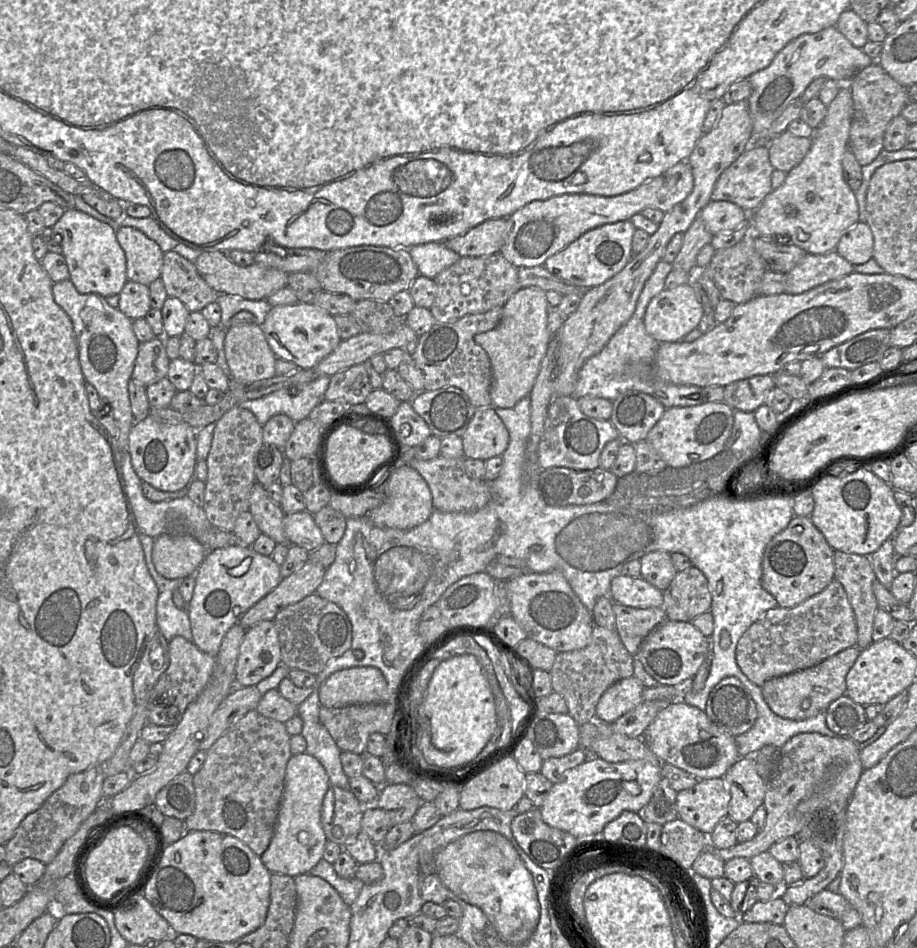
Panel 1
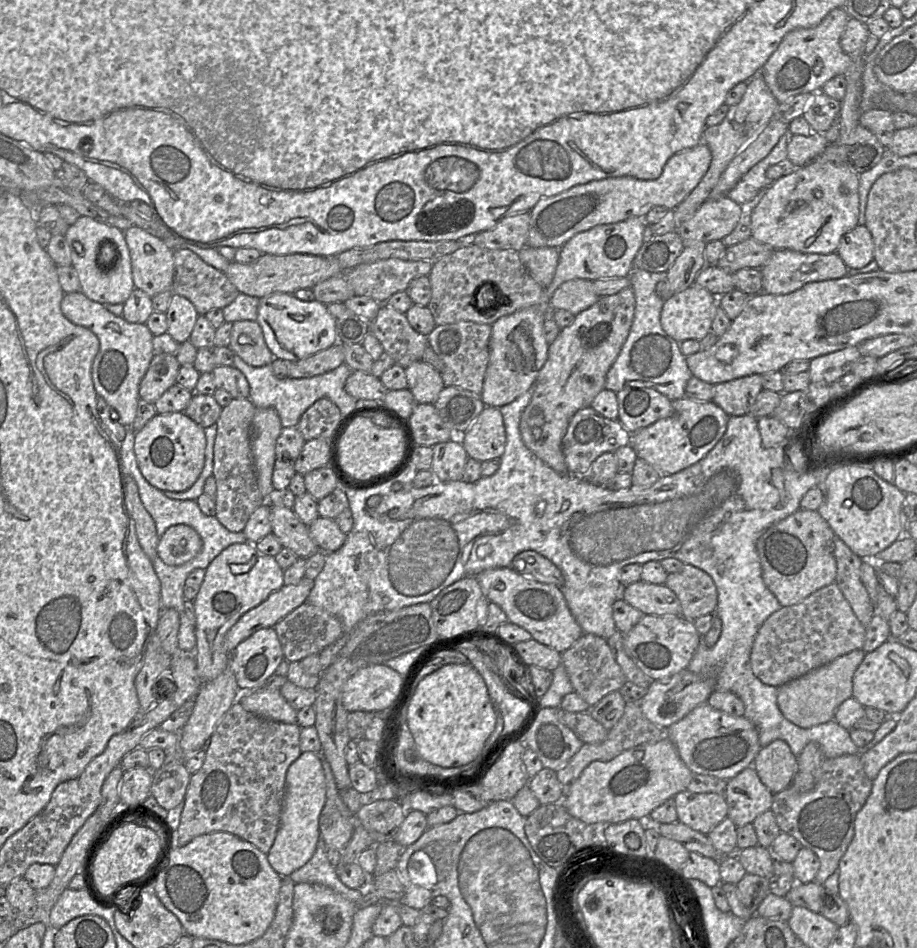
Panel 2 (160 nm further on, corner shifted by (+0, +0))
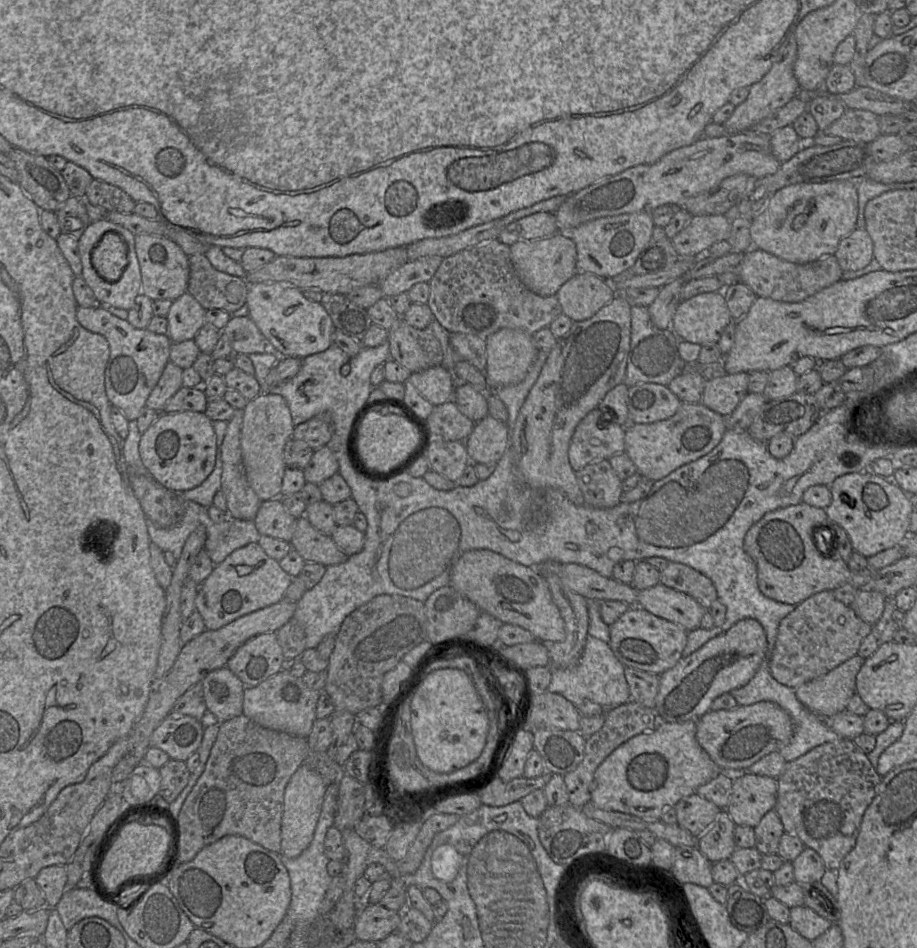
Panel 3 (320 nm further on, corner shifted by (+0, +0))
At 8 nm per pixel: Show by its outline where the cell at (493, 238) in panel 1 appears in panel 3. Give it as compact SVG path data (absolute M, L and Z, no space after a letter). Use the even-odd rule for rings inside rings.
M539 212L508 224L498 235L497 240L507 246L518 241L538 240L558 232L554 213Z

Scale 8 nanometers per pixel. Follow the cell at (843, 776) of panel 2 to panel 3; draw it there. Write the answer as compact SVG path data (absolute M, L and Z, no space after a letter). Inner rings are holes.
M852 740L819 745L799 758L786 762L777 778L777 800L774 807L784 832L798 837L807 848L815 850L823 860L826 870L838 869L841 861L855 846L865 810L875 797L882 777L876 772L867 755Z

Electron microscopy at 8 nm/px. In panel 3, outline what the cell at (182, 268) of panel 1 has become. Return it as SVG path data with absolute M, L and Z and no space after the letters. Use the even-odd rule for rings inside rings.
M201 253L189 256L187 292L205 310L221 309L233 313L246 304L248 282L214 268Z

